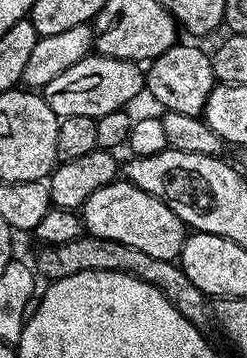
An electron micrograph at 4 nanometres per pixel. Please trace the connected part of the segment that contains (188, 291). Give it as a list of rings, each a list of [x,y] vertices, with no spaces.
[[[82,236],[71,240],[67,244],[58,246],[42,245],[37,254],[35,270],[42,279],[56,280],[75,276],[75,272],[123,272],[159,288],[163,296],[167,296],[170,302],[192,326],[205,328],[208,322],[214,321],[210,299],[182,272],[177,262],[167,260],[155,260],[148,252],[142,252],[140,248],[131,248],[131,244],[119,244],[119,240],[103,240],[92,236]]]

